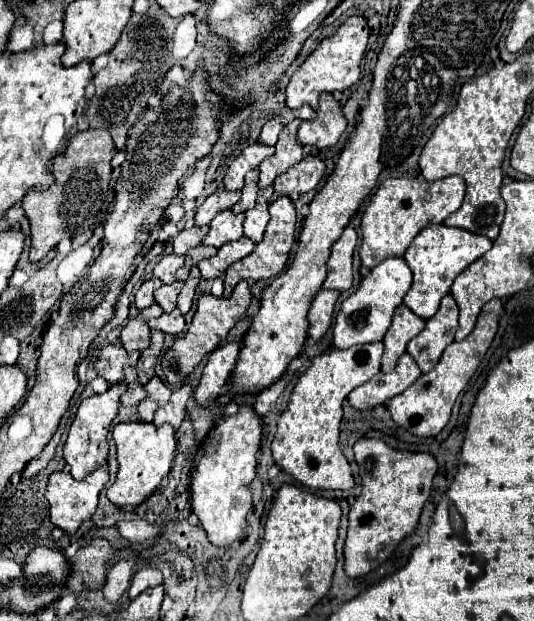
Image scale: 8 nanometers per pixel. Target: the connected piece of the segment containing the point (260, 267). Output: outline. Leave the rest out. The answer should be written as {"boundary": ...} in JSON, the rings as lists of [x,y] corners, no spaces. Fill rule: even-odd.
{"boundary":[[[280,196],[278,200],[274,200],[270,204],[270,222],[266,226],[264,240],[260,244],[256,244],[252,254],[248,254],[246,258],[234,262],[226,270],[226,274],[224,274],[224,296],[230,296],[234,286],[240,280],[250,280],[250,278],[252,280],[268,280],[268,278],[274,278],[280,272],[284,272],[294,242],[296,242],[296,208],[294,208],[294,204],[288,196]]]}

